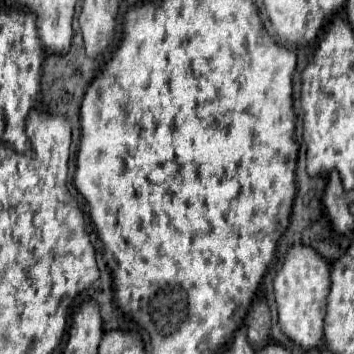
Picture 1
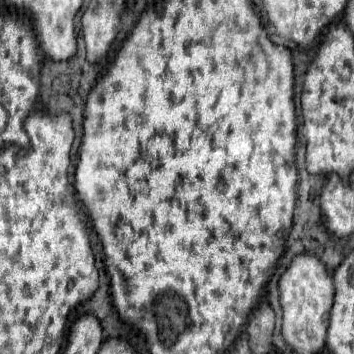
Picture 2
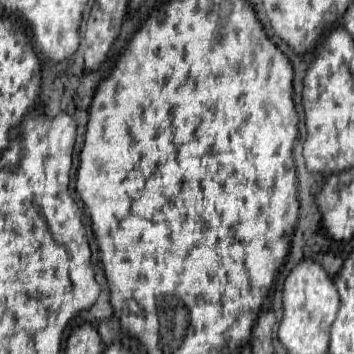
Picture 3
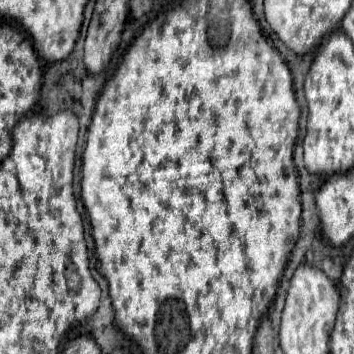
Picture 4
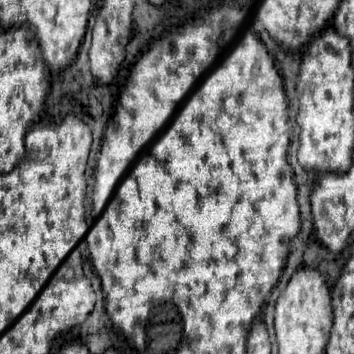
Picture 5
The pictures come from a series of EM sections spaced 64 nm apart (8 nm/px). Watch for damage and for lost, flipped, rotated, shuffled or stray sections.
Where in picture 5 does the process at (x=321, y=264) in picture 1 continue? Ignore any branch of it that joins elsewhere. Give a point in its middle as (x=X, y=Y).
(x=303, y=313)

